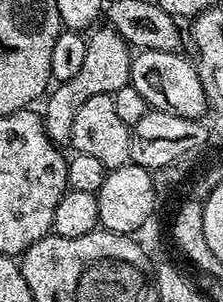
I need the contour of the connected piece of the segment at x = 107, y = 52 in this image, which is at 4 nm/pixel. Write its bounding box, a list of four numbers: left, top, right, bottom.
[43,24,134,144]

